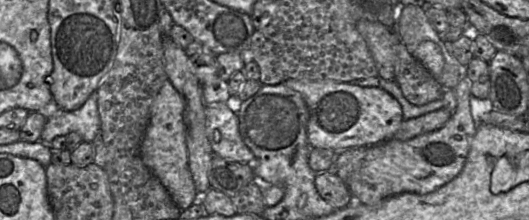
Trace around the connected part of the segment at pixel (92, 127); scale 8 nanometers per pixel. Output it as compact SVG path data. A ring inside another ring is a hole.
M94 91L81 107L72 111L59 109L51 103L40 141L49 144L57 136L77 132L83 141L92 143L100 132L100 126L98 92Z

